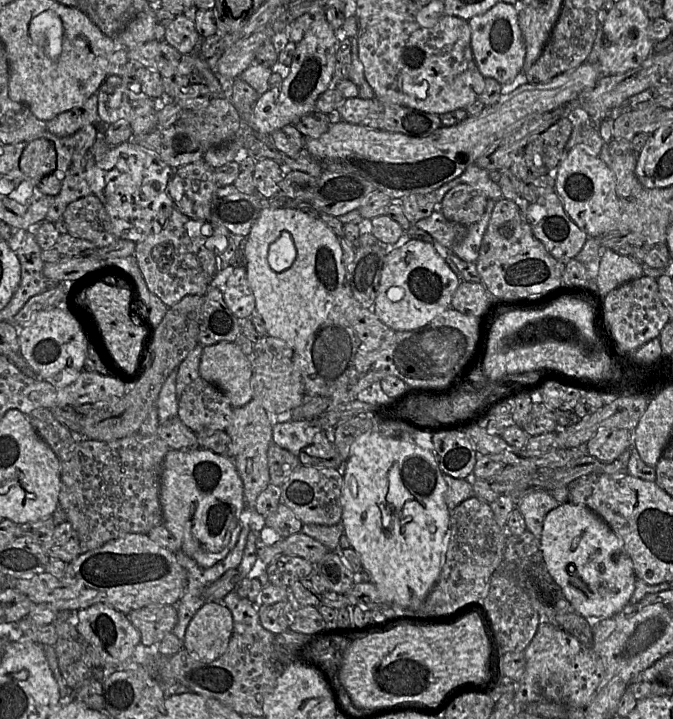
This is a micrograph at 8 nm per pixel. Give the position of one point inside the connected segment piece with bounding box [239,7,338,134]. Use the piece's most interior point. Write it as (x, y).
(311, 73)

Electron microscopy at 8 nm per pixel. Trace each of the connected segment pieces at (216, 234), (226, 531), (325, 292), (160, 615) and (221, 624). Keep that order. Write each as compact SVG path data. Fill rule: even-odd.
M174 205L170 209L161 230L151 233L145 240L136 244L134 256L148 289L167 307L171 307L188 295L204 296L218 272L218 256L226 249L229 237L234 239L236 250L242 238L229 232L220 225L211 225L210 221L194 220L181 213Z
M208 449L172 450L163 461L160 479L162 524L179 542L180 550L202 568L210 568L222 561L235 546L240 531L240 514L245 508L243 482L231 458Z
M292 208L262 209L246 238L247 278L255 297L256 312L264 321L268 335L282 339L293 350L294 348L302 348L328 319L335 320L337 324L346 321L355 323L350 325L357 325L357 327L364 327L360 328L361 330L371 331L371 328L368 328L369 325L357 322L358 319L349 311L348 305L353 303L349 297L351 287L347 282L347 267L343 262L343 251L339 239L322 220L305 211ZM283 231L291 234L297 250L297 257L289 269L275 272L269 265L268 252L270 245L279 238Z
M150 605L130 612L127 618L140 632L141 644L155 648L177 624L177 607Z
M207 601L189 622L183 649L197 660L211 662L226 651L232 634L230 610L222 601Z

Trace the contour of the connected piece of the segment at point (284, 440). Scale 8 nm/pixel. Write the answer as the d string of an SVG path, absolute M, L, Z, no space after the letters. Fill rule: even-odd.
M318 419L274 423L272 443L298 456L306 446L312 444L315 435L320 432L324 431Z

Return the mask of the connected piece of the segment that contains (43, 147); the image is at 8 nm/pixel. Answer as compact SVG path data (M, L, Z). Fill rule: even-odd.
M39 138L30 142L20 158L21 171L34 183L40 183L56 169L56 150L51 142Z

